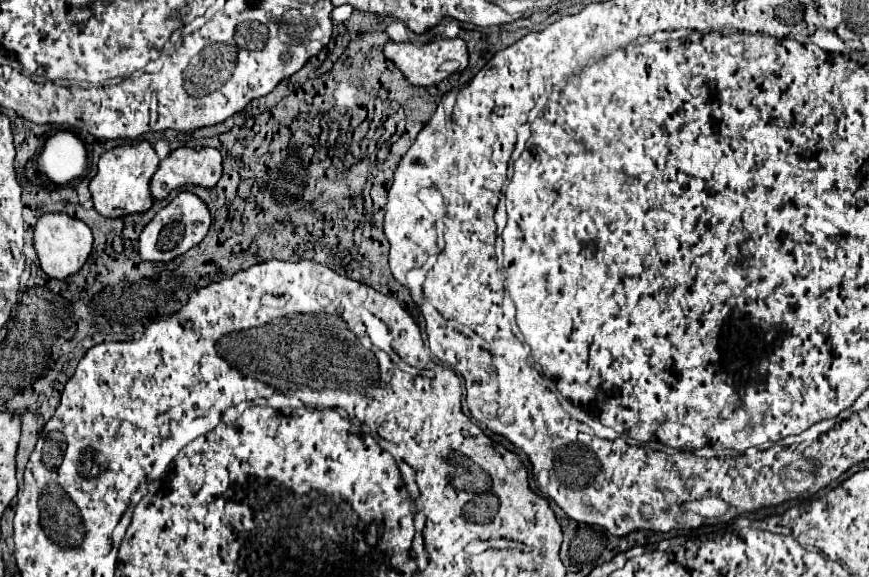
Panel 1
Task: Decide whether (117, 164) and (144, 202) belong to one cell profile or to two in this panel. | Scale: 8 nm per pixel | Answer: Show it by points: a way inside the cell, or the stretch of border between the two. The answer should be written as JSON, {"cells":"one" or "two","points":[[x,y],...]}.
{"cells":"one","points":[[130,186]]}

